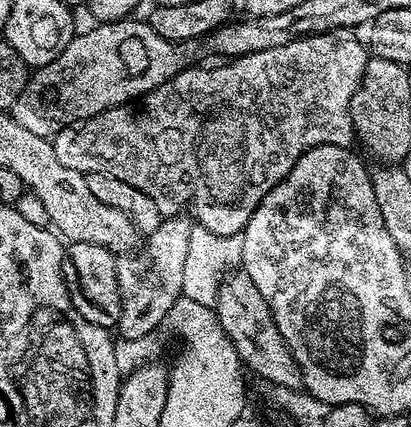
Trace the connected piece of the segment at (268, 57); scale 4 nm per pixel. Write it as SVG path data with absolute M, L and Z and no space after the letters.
M335 28L329 32L301 36L299 40L286 42L286 46L274 46L274 50L258 50L254 54L246 54L229 59L227 62L217 63L220 64L217 68L200 68L204 66L183 68L174 78L170 78L154 91L141 96L139 100L111 108L94 118L79 121L77 124L62 129L51 138L54 154L58 154L58 162L62 162L62 166L70 166L70 170L78 170L85 174L101 172L110 174L114 178L122 178L122 182L130 182L130 186L142 190L142 194L158 202L161 217L178 216L187 210L197 225L205 227L206 230L216 235L241 234L259 203L270 190L274 189L274 186L278 186L290 174L298 158L302 158L311 148L317 148L323 144L337 144L347 148L353 143L352 99L362 82L362 74L370 59L370 52L365 41L361 37L359 40L356 35L357 33L351 28Z

